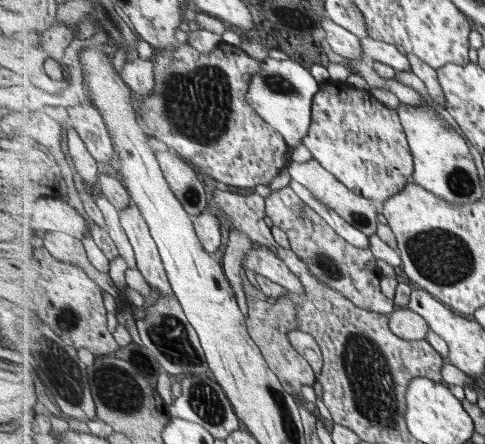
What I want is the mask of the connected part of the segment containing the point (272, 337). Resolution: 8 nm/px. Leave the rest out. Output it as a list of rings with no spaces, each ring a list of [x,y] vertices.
[[[288,297],[277,301],[267,300],[267,303],[250,303],[250,319],[248,319],[248,331],[252,339],[259,345],[272,371],[279,376],[283,386],[293,395],[299,395],[304,385],[314,385],[317,375],[311,364],[292,346],[289,338],[290,332],[298,330],[298,309],[296,302]]]

